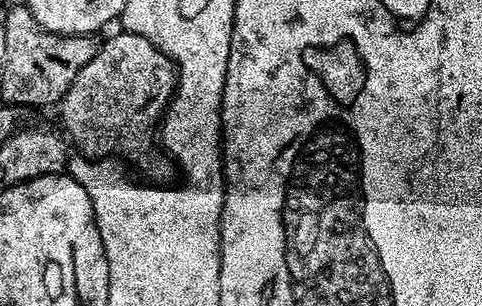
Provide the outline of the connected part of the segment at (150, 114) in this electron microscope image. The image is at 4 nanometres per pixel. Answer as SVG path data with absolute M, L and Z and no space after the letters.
M117 31L114 37L100 42L95 59L75 75L75 83L59 102L64 132L72 148L74 145L74 150L86 157L145 161L153 153L155 134L176 88L177 66L173 58L143 39L143 35Z

